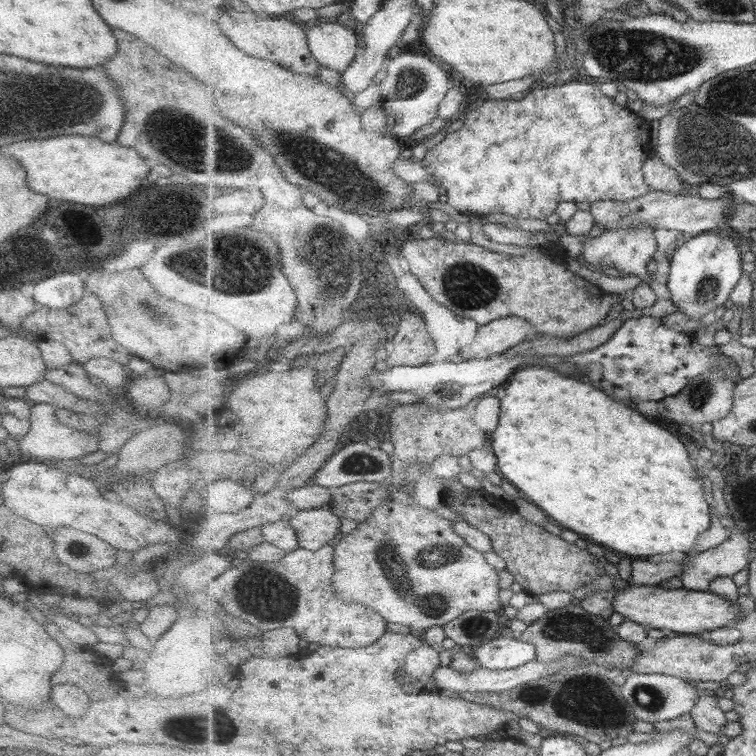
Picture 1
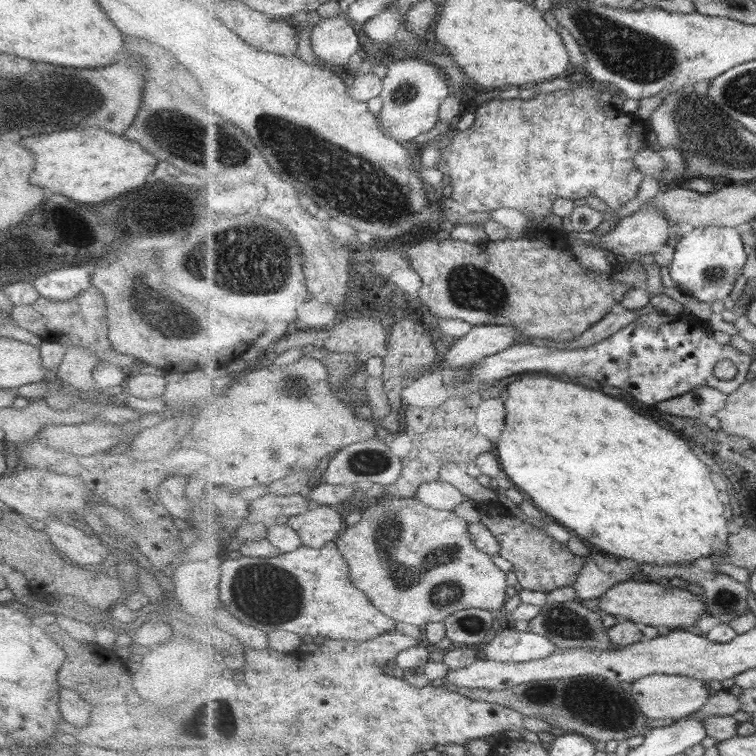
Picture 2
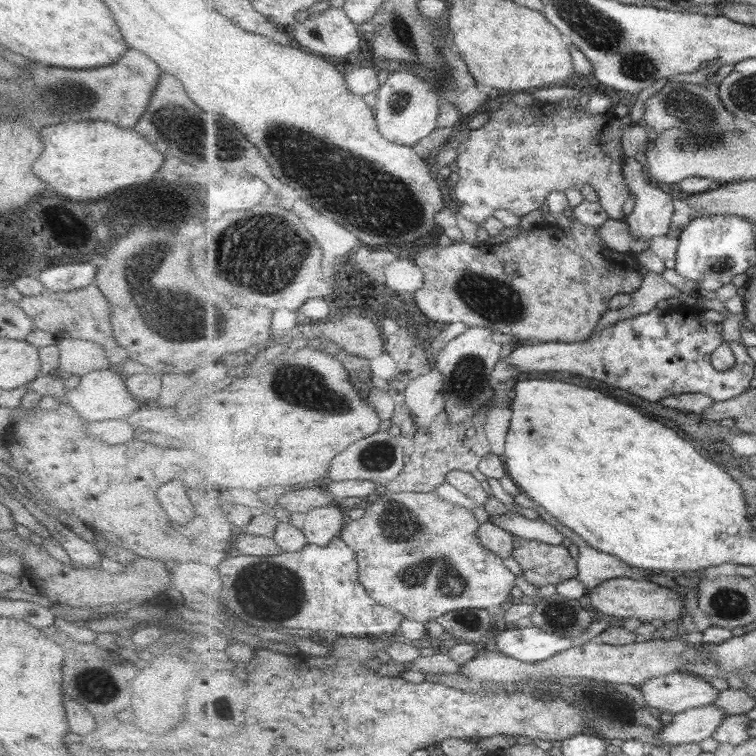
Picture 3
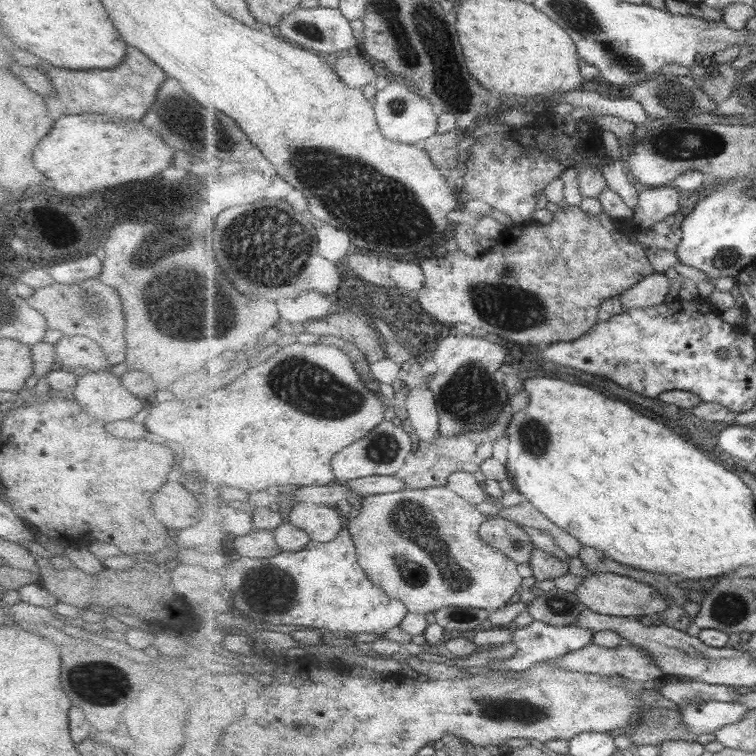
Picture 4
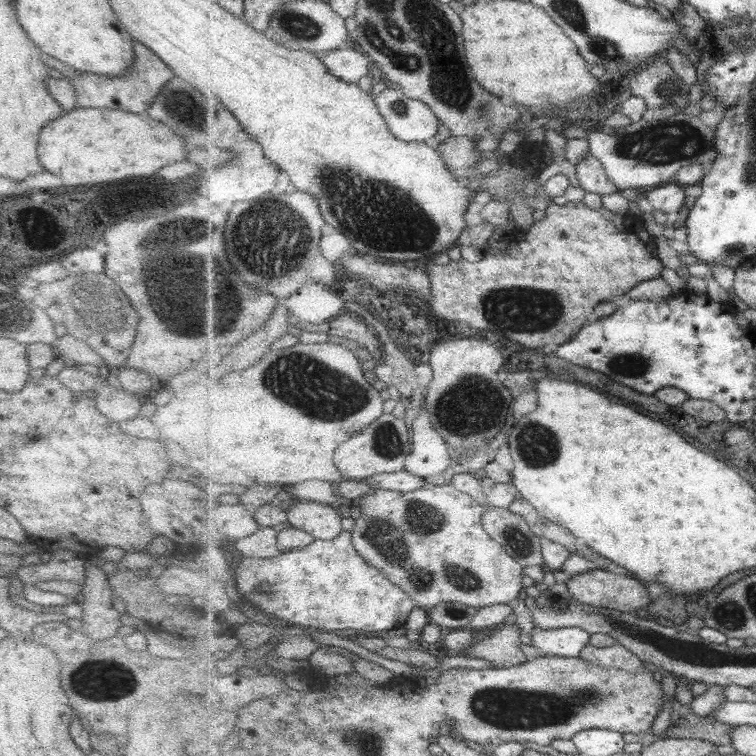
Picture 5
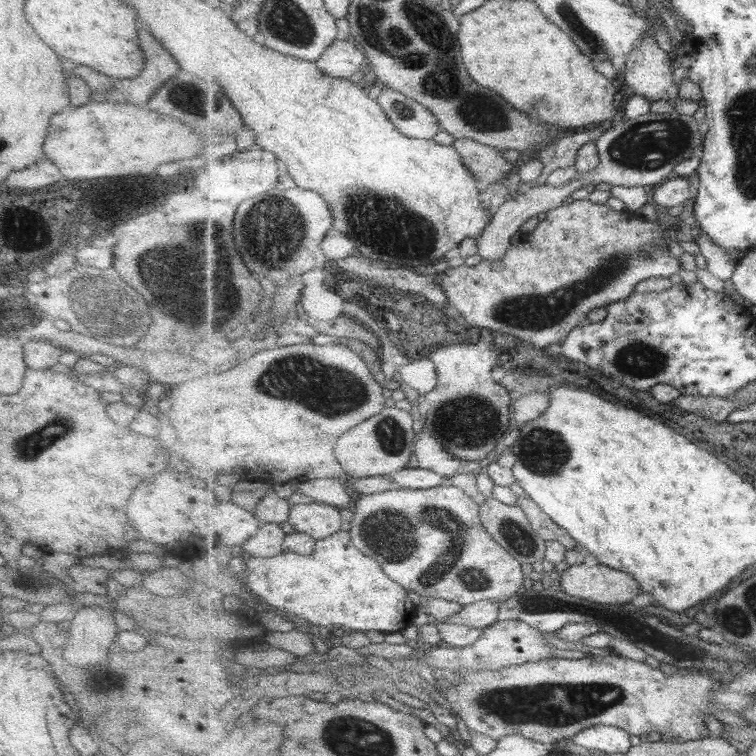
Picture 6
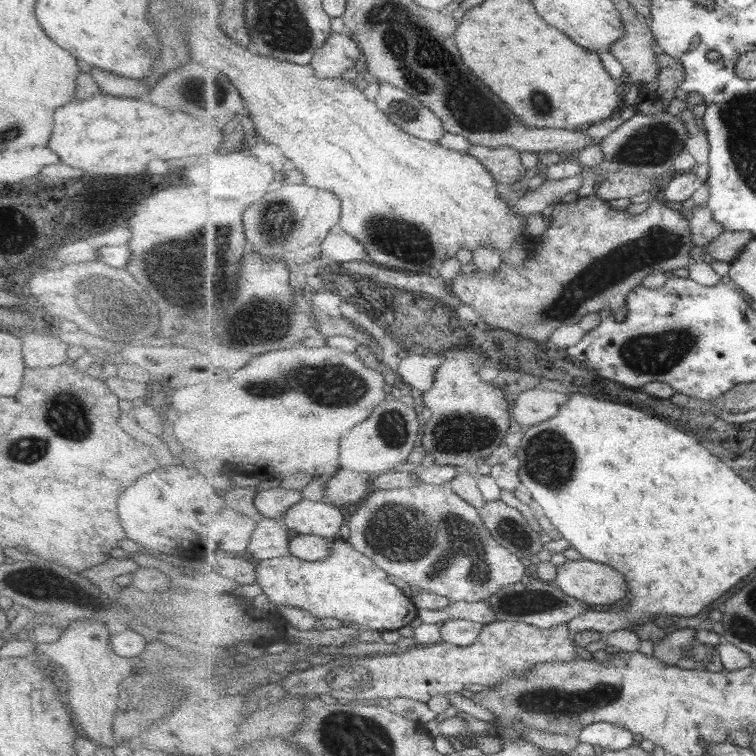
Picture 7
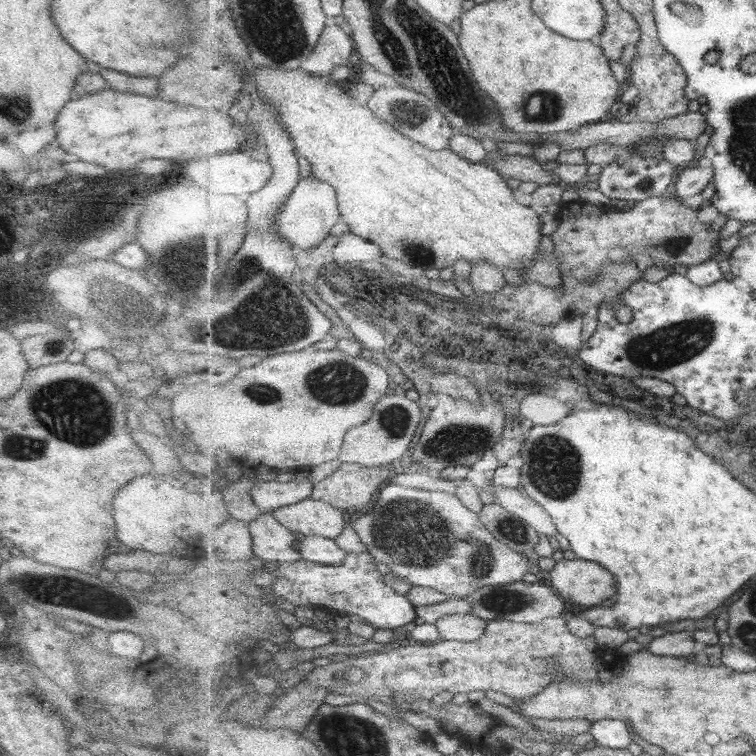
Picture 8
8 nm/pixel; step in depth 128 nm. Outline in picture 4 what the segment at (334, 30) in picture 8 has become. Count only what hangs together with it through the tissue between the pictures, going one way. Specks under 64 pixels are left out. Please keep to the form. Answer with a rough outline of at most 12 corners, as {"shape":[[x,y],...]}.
{"shape":[[338,55],[334,70],[350,88],[376,80],[372,62]]}

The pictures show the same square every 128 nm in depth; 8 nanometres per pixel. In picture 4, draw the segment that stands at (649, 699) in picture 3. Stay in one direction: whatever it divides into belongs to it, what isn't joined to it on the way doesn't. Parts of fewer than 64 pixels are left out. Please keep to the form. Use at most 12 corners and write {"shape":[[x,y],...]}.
{"shape":[[678,678],[654,688],[677,705],[735,702],[735,688]]}

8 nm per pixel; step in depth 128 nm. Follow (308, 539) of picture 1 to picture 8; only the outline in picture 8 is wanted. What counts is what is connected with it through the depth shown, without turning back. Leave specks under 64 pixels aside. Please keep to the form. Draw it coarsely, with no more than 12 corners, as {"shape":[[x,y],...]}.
{"shape":[[311,498],[272,515],[305,537],[337,538],[343,510]]}

